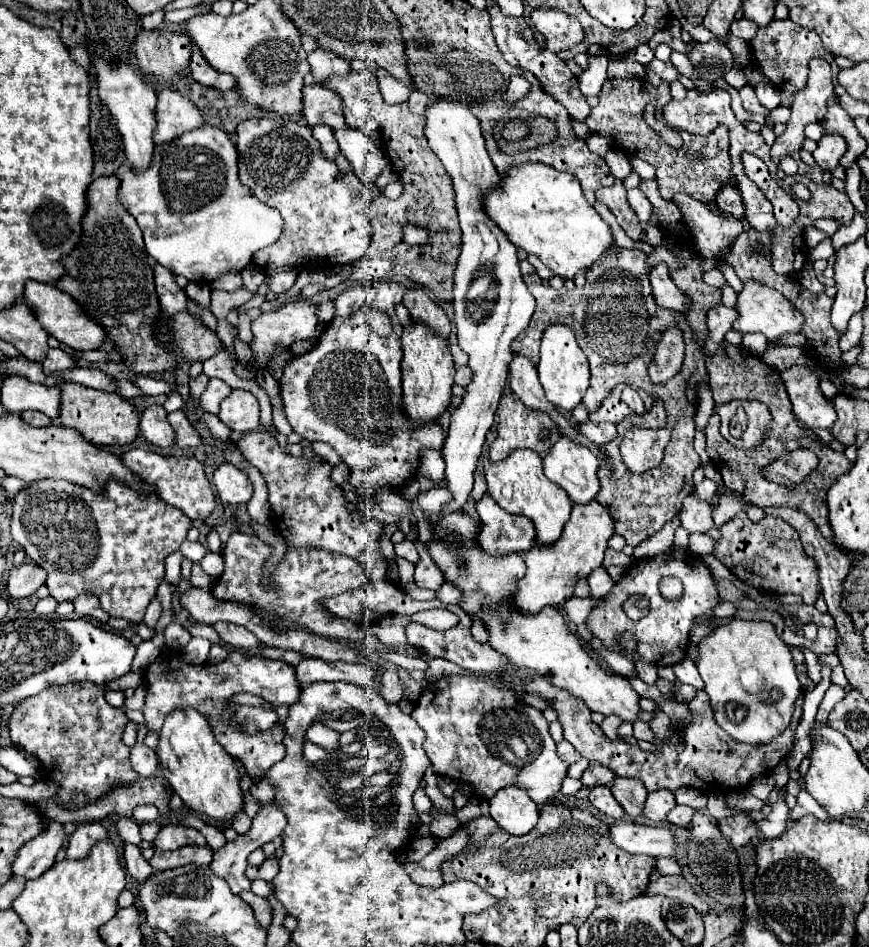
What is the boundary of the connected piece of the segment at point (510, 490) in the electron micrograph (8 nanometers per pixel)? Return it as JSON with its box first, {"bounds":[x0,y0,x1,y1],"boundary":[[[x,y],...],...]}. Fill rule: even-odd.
{"bounds":[486,450,572,546],"boundary":[[[514,450],[510,458],[490,464],[486,470],[486,482],[488,482],[488,494],[510,514],[526,516],[532,520],[536,528],[536,544],[548,546],[558,540],[562,534],[564,524],[570,518],[572,502],[568,494],[560,488],[554,486],[542,472],[542,458],[534,454],[532,450]]]}

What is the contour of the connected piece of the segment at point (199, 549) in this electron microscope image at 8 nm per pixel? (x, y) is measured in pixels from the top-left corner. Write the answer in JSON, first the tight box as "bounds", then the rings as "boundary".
{"bounds":[180,540,208,562],"boundary":[[[184,540],[182,546],[180,546],[180,554],[182,554],[184,558],[192,560],[192,562],[200,562],[206,552],[208,552],[208,550],[206,550],[200,542],[188,542],[188,540]]]}

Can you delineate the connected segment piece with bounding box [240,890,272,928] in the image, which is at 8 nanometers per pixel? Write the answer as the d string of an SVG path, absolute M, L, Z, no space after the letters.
M248 890L248 892L242 892L240 898L254 910L254 916L256 916L258 924L260 924L262 928L268 928L268 924L270 924L270 920L272 920L272 908L270 908L268 900L266 900L266 898L260 898L260 896L256 896L256 894L252 894L250 890Z

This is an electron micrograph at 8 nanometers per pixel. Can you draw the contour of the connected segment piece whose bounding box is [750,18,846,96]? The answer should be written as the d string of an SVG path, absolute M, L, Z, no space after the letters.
M790 18L772 20L766 28L758 28L758 34L750 42L750 52L752 52L752 58L758 64L760 72L764 74L764 78L768 78L768 82L774 84L776 88L782 88L788 92L802 90L802 86L806 86L806 78L808 78L808 62L812 58L822 58L832 66L832 82L834 82L836 96L842 96L846 92L836 80L836 74L840 72L840 68L834 62L834 56L828 50L824 50L818 34L814 34L814 30L806 30L798 24L794 24Z

